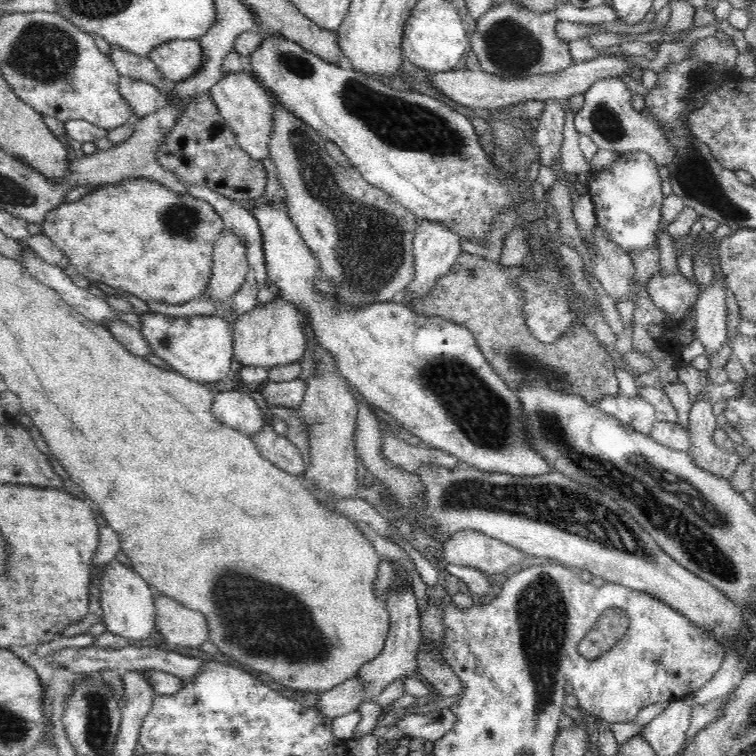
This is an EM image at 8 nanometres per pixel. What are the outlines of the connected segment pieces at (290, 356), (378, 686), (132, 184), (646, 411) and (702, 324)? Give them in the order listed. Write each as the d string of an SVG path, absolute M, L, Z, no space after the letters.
M281 296L256 306L234 322L233 360L241 366L263 366L266 369L298 362L306 350L306 334L301 327L303 314Z
M412 586L393 589L388 600L388 611L390 612L390 634L386 638L385 647L382 653L371 662L364 664L358 672L358 677L362 679L362 689L364 689L365 701L376 701L377 696L386 688L387 684L394 682L397 678L412 676L418 670L418 650L421 639L421 620L418 613L418 603L416 594Z
M130 178L130 180L122 180L120 184L106 184L100 186L98 190L90 192L82 196L76 202L62 203L60 206L54 207L46 213L43 222L42 232L50 238L51 242L69 259L70 264L74 265L78 272L86 280L94 280L94 282L106 284L118 292L128 292L134 294L136 298L144 300L148 303L152 300L162 300L166 304L182 304L192 300L202 293L205 293L211 277L211 266L213 260L214 246L220 234L224 232L225 224L216 212L216 209L202 198L198 198L190 193L180 195L172 190L165 188L162 184L154 180L145 180L144 178Z
M621 393L616 396L604 396L597 405L606 414L645 435L650 435L650 430L657 421L656 408L639 393L634 398L628 398Z
M717 281L712 285L704 286L698 295L695 308L697 318L695 322L695 336L708 351L707 358L720 352L726 344L727 330L726 315L726 287L724 281Z

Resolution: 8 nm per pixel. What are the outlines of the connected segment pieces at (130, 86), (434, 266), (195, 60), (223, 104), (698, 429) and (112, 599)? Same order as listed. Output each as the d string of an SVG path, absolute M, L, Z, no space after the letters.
M119 75L118 91L135 110L134 121L159 110L162 96L160 96L158 87L152 83L132 79L128 75Z
M423 219L422 223L416 226L416 232L413 232L414 236L414 280L404 288L405 299L404 305L408 305L412 308L413 302L422 298L425 294L428 294L433 288L434 283L440 276L448 274L457 262L462 251L462 235L456 233L456 231L450 231L448 225L440 223L440 221L428 221Z
M199 39L170 41L155 46L148 57L166 80L177 83L199 69L203 52Z
M226 73L208 92L220 115L233 129L238 145L255 160L262 161L270 155L271 135L273 132L274 105L264 87L254 81L248 73Z
M702 394L691 406L687 430L692 441L692 450L688 454L702 469L730 479L740 466L740 456L720 449L714 443L712 435L717 427L712 407L706 394Z
M113 558L106 564L100 588L102 623L106 625L107 632L118 635L132 644L140 643L148 639L152 632L156 632L155 591L133 567L126 567Z

